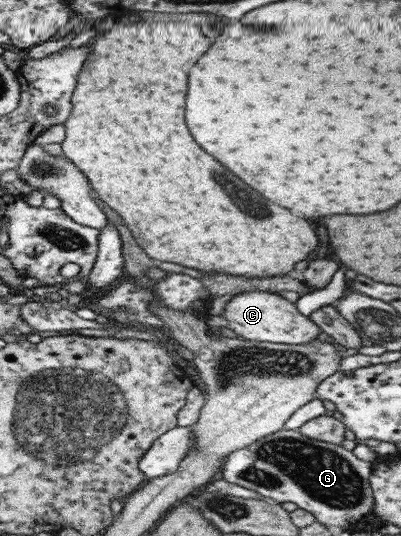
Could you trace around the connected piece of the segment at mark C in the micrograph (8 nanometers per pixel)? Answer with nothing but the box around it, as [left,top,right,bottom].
[204,291,322,345]

